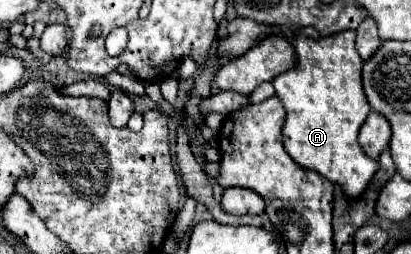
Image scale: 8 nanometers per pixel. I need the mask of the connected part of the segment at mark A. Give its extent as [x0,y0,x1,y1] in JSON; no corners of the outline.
[271,31,379,197]

